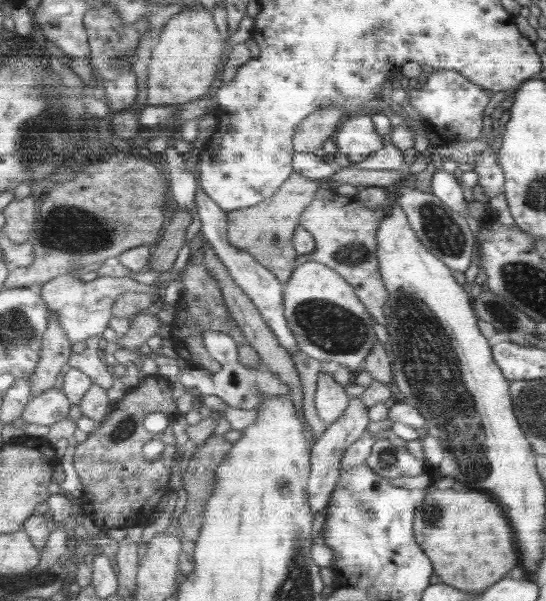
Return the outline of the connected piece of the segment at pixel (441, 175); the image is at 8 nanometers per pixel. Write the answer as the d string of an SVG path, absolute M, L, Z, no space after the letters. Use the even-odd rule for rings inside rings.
M437 169L430 185L432 194L441 199L451 210L458 212L466 219L467 203L470 196L453 173L448 173L444 169Z

